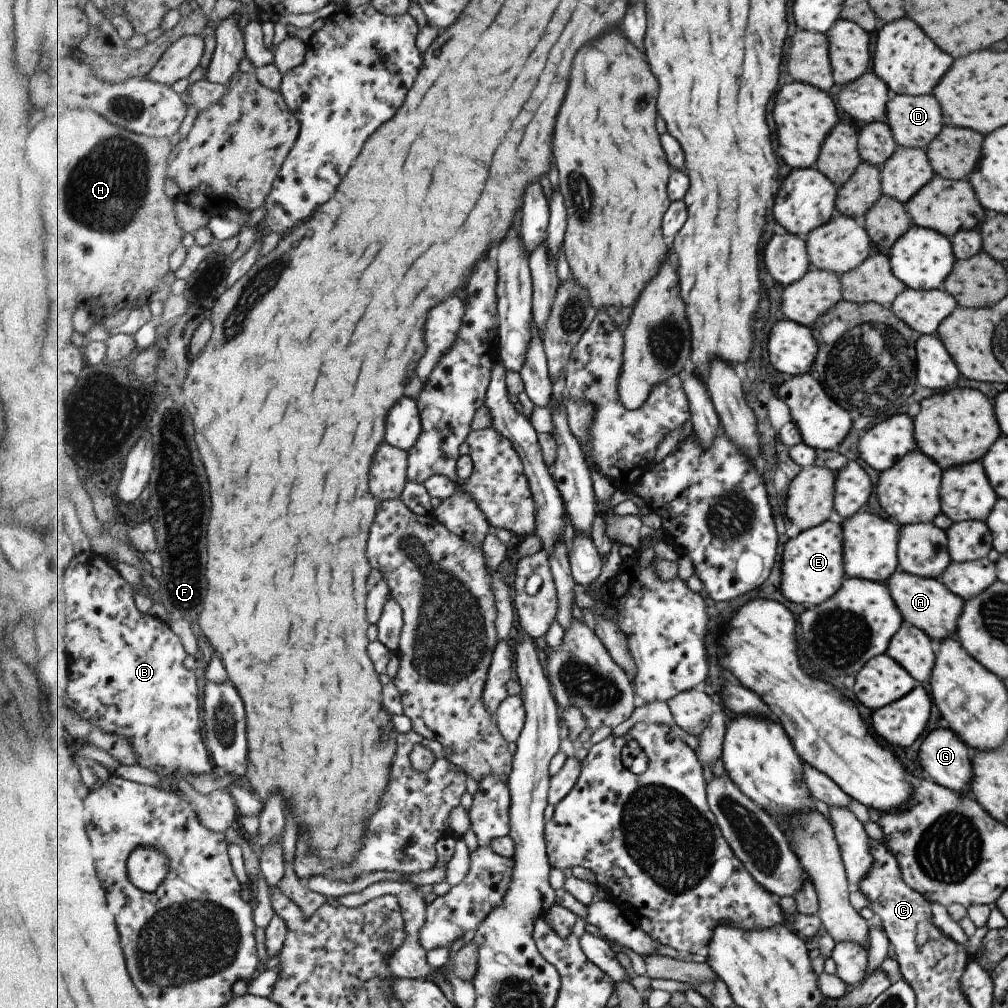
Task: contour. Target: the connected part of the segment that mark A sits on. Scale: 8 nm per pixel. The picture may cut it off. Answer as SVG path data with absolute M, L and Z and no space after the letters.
M893 572L885 584L903 621L923 630L932 642L938 643L939 640L955 634L957 618L963 610L964 601L955 594L951 594L939 580L919 578L905 572Z

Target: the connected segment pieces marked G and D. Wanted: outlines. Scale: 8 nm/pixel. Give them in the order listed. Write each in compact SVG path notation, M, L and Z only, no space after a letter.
M936 726L923 738L923 744L919 748L919 766L927 774L927 780L935 782L937 786L949 788L957 794L968 794L969 782L971 782L971 764L967 754L969 749L951 732L949 728Z
M894 95L885 106L884 122L895 145L925 149L941 132L941 108L932 95Z

